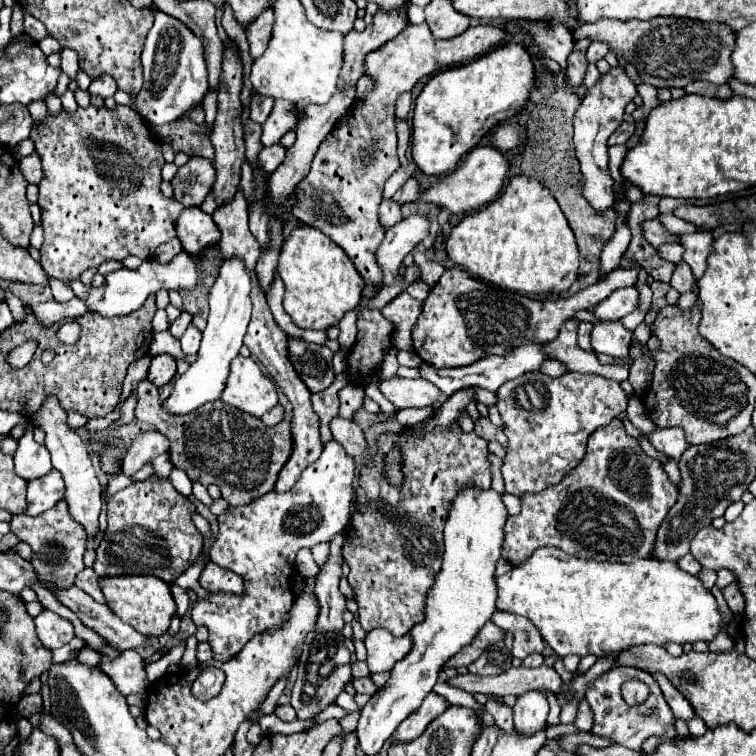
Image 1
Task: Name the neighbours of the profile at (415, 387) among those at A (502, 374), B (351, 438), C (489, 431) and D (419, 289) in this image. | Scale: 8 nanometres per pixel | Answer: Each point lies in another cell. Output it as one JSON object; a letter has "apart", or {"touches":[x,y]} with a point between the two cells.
{"A":{"touches":[434,384]},"B":"apart","C":"apart","D":"apart"}

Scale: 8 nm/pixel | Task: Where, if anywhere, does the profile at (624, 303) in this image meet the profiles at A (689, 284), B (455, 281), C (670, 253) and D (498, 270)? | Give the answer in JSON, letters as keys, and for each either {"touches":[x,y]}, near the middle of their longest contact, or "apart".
{"A":"apart","B":{"touches":[610,294]},"C":"apart","D":"apart"}

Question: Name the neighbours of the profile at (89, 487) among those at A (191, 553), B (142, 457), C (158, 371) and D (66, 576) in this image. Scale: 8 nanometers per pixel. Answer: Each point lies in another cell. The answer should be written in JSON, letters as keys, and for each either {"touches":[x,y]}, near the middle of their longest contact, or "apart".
{"A":{"touches":[94,557]},"B":"apart","C":"apart","D":{"touches":[82,525]}}

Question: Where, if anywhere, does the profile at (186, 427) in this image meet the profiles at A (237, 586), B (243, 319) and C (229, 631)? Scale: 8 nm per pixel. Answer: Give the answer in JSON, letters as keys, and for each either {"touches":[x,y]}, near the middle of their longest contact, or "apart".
{"A":"apart","B":{"touches":[186,414]},"C":{"touches":[252,499]}}

